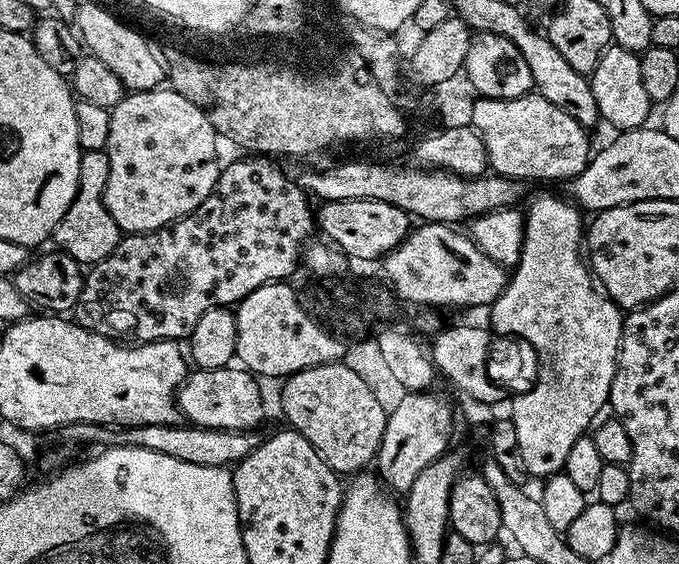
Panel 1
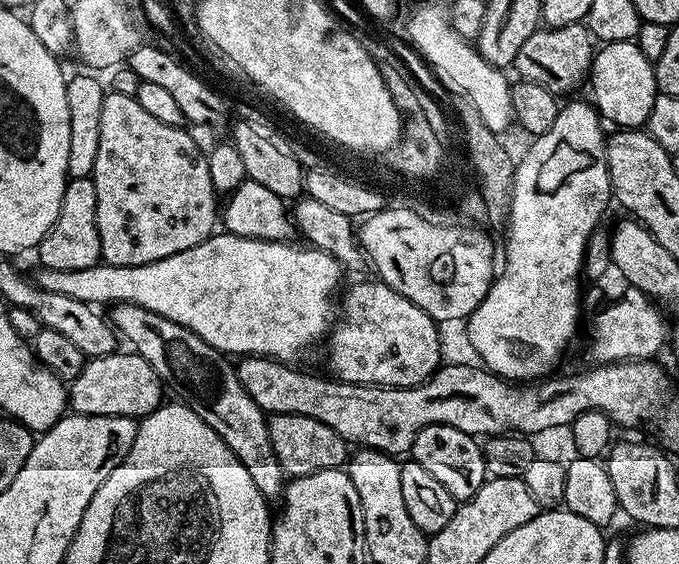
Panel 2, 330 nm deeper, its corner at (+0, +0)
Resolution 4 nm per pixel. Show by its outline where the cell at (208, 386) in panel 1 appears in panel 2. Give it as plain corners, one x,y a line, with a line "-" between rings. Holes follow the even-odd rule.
117,350
108,356
93,356
70,382
68,402
73,413
82,416
131,416
143,418
162,403
160,375
135,351

